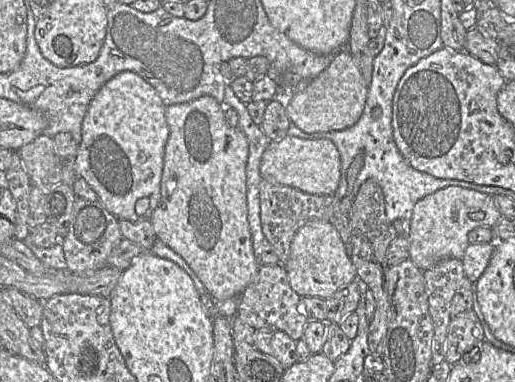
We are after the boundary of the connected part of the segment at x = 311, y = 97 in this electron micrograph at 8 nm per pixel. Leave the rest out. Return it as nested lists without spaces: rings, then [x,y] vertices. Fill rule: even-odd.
[[[348,49],[335,53],[328,67],[301,91],[293,94],[286,107],[290,121],[305,133],[341,131],[361,117],[368,93],[363,76]]]

